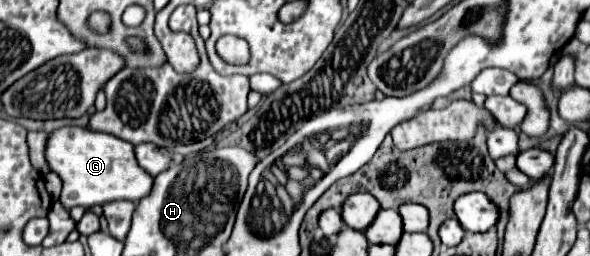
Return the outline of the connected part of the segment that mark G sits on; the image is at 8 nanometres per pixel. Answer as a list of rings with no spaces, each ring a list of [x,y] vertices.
[[[66,126],[54,130],[48,136],[46,160],[50,170],[62,178],[60,204],[66,210],[74,206],[88,208],[92,204],[108,204],[114,200],[140,202],[144,196],[148,196],[154,184],[154,178],[136,164],[134,146],[130,142],[88,128]]]

